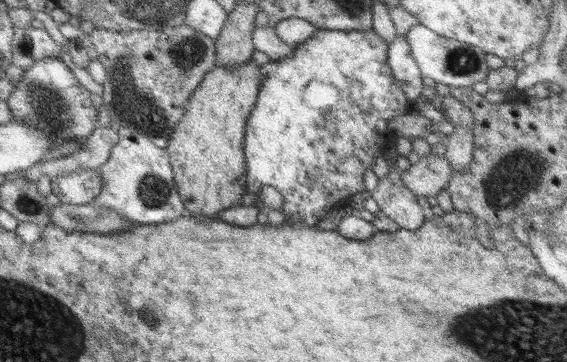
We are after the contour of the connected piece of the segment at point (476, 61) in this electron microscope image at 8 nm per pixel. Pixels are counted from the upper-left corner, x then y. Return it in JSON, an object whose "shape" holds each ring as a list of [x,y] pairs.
{"shape":[[[420,24],[410,28],[405,37],[421,75],[432,78],[437,84],[444,84],[450,88],[472,89],[477,82],[486,80],[490,67],[486,64],[486,53],[481,48],[444,38]]]}

